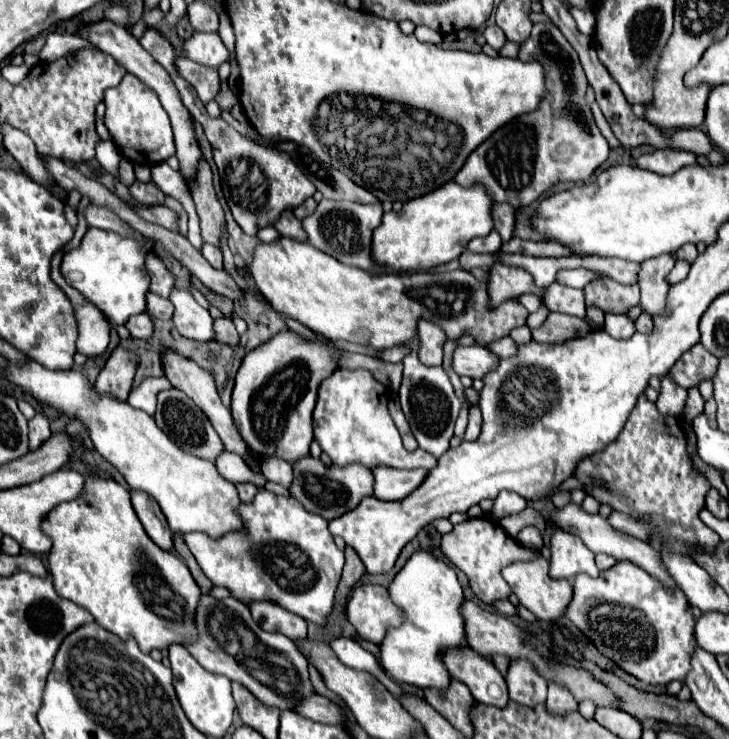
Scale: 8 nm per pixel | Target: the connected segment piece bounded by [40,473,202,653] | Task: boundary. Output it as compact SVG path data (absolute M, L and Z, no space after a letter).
M86 473L82 493L72 501L56 505L56 509L44 517L40 529L52 539L52 547L48 551L48 569L54 579L54 589L64 599L70 599L90 611L98 625L116 633L124 641L134 637L144 653L150 653L150 649L166 649L172 643L182 643L196 637L192 615L202 593L184 561L172 551L160 549L146 535L140 519L136 519L130 493L124 485L112 477Z

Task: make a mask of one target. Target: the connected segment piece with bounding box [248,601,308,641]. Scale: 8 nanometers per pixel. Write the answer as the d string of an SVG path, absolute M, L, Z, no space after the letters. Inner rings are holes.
M256 601L248 603L248 609L266 631L276 631L282 633L294 641L300 641L306 637L306 619L272 603L272 601Z

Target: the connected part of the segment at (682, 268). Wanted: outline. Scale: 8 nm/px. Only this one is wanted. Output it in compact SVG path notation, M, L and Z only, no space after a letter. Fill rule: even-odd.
M678 259L676 261L676 265L674 265L674 271L670 271L670 275L668 275L668 281L674 285L674 283L678 283L678 281L682 281L686 275L688 275L688 271L690 271L690 261L686 261L686 259Z

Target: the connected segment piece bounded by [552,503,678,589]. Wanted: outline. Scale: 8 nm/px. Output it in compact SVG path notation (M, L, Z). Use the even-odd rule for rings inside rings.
M568 503L566 507L562 507L560 511L552 513L552 519L556 521L556 525L568 533L574 533L578 535L587 547L590 547L594 553L606 553L606 555L612 555L616 561L630 561L638 567L642 567L644 571L648 571L652 577L656 577L662 585L670 587L670 589L678 589L676 581L672 579L672 575L668 573L668 569L664 567L664 561L660 557L660 553L656 549L650 547L650 543L646 541L640 541L632 535L624 535L612 527L608 527L606 519L600 517L599 514L590 514L585 512L580 505L574 505L574 503Z

